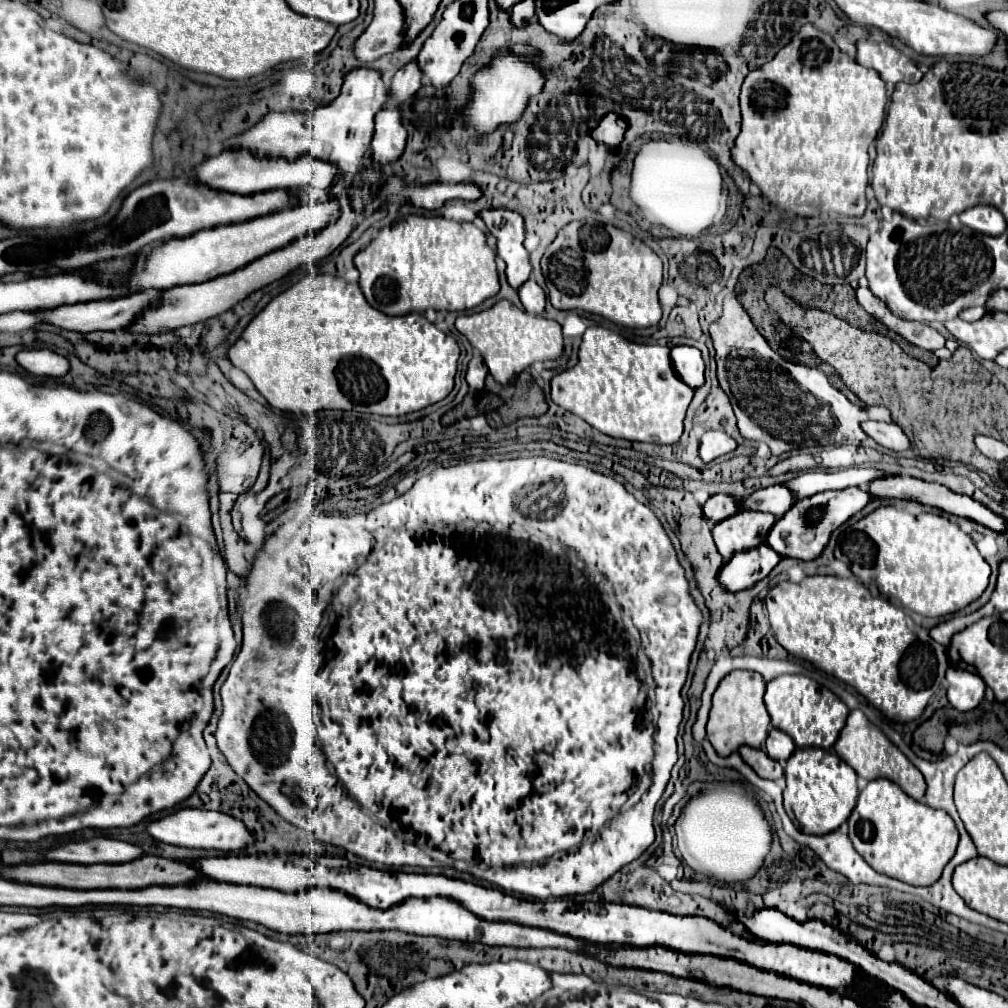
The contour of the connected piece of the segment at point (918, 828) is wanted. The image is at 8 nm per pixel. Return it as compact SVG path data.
M885 778L867 784L847 824L855 850L873 870L913 886L931 886L937 882L959 842L957 826L947 812L909 798L897 784Z

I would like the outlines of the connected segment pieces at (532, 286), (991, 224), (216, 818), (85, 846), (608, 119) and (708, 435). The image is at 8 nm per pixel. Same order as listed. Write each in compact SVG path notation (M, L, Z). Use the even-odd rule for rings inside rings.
M529 278L519 288L519 298L521 298L521 304L525 306L525 310L531 314L541 314L545 308L545 292L533 278Z
M973 206L965 212L961 212L959 218L965 226L969 226L971 230L977 230L981 234L997 236L1007 230L1007 222L995 206Z
M183 808L177 810L161 820L149 822L147 832L165 844L183 846L183 848L203 848L203 850L223 850L223 852L239 852L253 844L253 836L249 830L245 830L243 822L237 822L237 818L229 818L229 814L211 812L211 810L199 810L199 808Z
M91 838L85 842L59 846L55 850L45 852L45 856L47 860L53 860L53 862L71 862L71 864L117 864L117 862L133 862L133 858L141 858L143 850L135 844L113 840L113 838Z
M607 112L605 118L601 118L601 122L597 124L597 128L591 132L591 136L595 140L605 142L609 150L615 150L621 144L625 130L627 130L627 122L617 112Z
M709 430L703 434L701 438L701 446L699 446L699 458L703 462L711 462L723 454L729 454L737 448L735 440L731 436L727 436L725 432L717 432L717 430Z

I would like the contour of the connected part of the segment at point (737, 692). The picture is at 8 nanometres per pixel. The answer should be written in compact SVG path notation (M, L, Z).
M735 670L719 682L719 688L713 694L713 706L707 722L707 738L717 750L717 754L729 756L737 752L741 746L751 746L751 748L763 746L771 726L771 718L763 702L765 686L767 682L765 678L761 678L761 674L747 670Z

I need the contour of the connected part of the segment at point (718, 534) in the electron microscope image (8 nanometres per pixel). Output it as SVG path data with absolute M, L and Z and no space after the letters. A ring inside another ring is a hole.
M739 510L735 516L721 520L713 528L713 540L719 554L729 560L741 550L757 548L765 542L765 534L769 534L769 526L773 526L775 520L773 514L755 510Z

